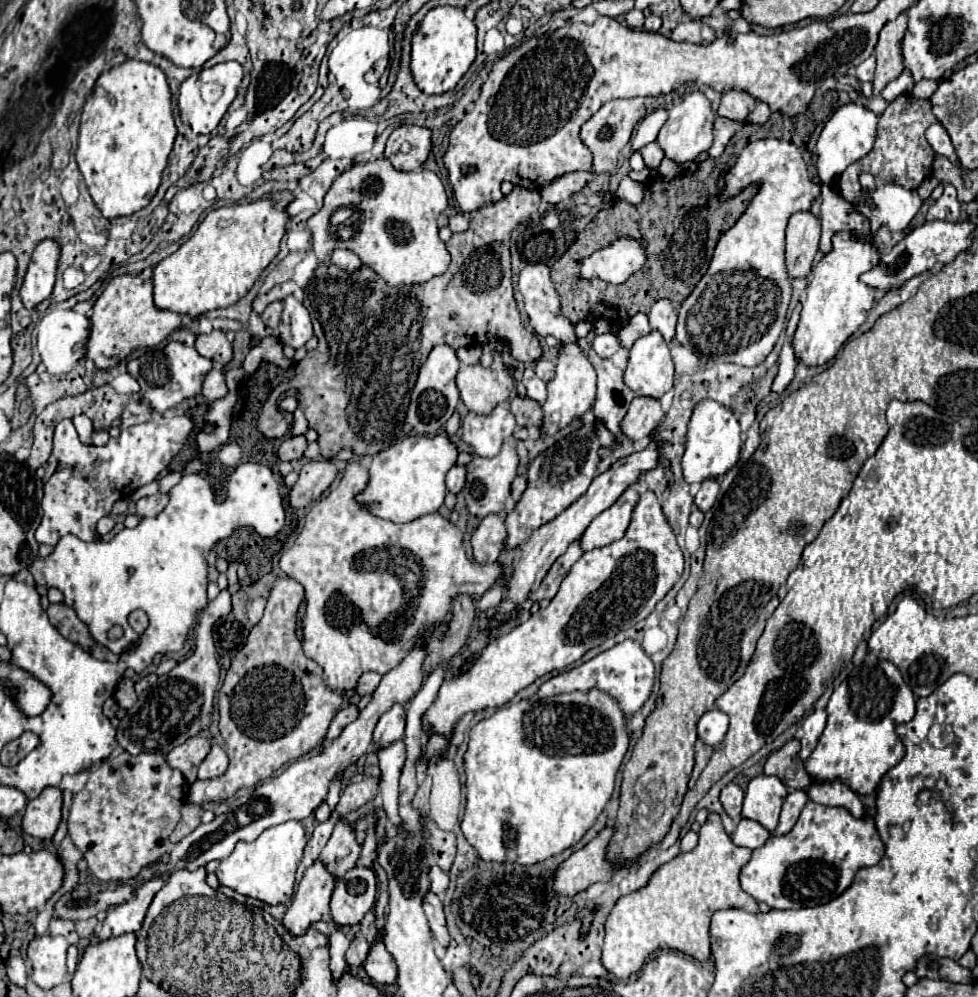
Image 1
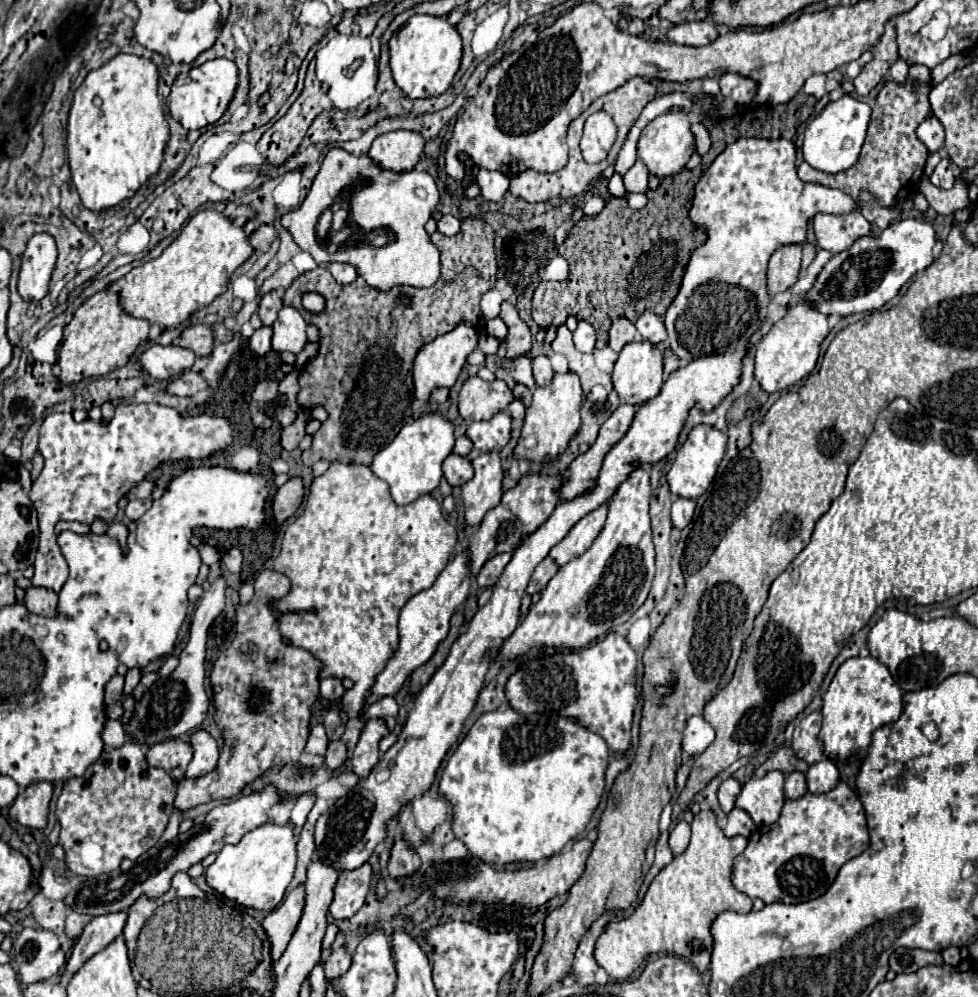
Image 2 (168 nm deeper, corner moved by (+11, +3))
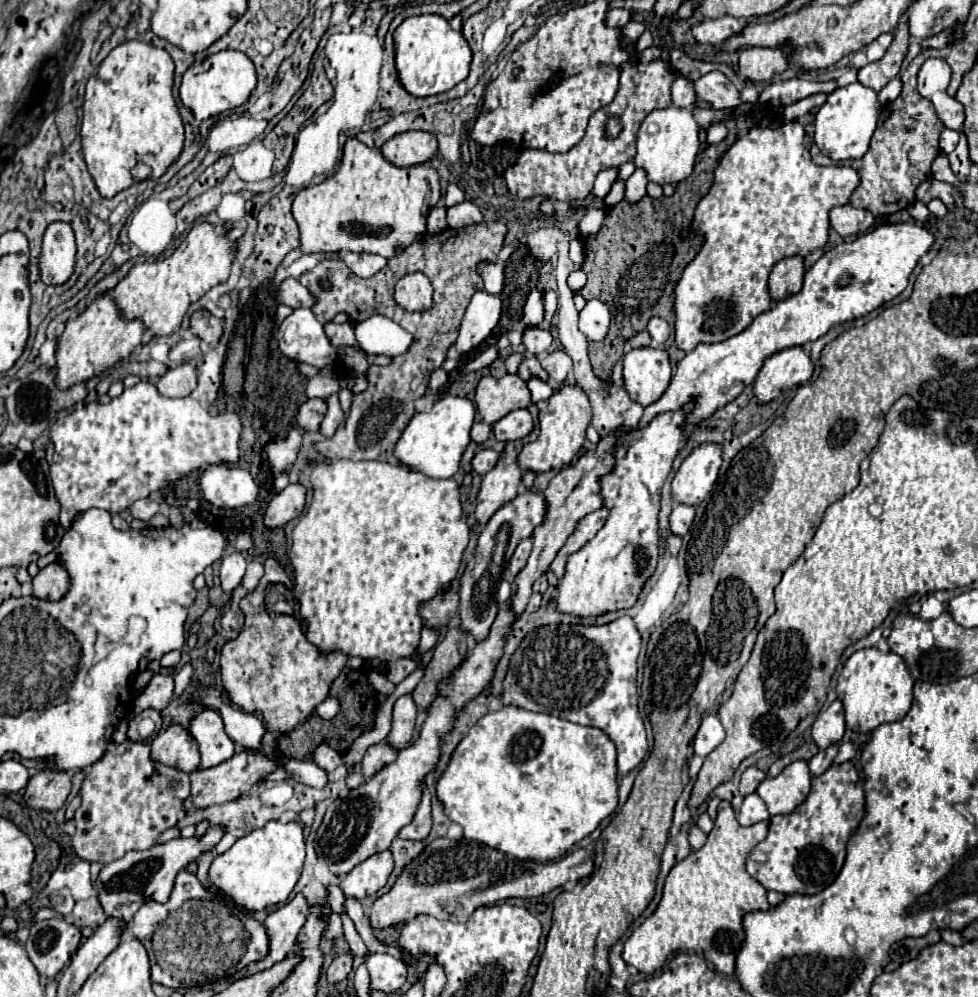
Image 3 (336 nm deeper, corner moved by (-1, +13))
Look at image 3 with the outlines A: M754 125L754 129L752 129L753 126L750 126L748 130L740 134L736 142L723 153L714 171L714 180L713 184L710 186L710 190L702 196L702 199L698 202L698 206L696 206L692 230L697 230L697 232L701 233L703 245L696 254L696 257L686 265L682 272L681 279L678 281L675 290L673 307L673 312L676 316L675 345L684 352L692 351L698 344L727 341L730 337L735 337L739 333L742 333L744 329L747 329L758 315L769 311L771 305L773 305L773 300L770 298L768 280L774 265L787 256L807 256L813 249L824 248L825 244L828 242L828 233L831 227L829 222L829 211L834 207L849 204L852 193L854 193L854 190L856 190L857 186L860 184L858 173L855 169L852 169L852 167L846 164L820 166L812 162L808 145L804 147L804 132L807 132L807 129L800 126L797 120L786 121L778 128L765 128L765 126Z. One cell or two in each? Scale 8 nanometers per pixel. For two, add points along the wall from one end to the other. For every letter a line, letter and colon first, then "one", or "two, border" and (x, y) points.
A: one

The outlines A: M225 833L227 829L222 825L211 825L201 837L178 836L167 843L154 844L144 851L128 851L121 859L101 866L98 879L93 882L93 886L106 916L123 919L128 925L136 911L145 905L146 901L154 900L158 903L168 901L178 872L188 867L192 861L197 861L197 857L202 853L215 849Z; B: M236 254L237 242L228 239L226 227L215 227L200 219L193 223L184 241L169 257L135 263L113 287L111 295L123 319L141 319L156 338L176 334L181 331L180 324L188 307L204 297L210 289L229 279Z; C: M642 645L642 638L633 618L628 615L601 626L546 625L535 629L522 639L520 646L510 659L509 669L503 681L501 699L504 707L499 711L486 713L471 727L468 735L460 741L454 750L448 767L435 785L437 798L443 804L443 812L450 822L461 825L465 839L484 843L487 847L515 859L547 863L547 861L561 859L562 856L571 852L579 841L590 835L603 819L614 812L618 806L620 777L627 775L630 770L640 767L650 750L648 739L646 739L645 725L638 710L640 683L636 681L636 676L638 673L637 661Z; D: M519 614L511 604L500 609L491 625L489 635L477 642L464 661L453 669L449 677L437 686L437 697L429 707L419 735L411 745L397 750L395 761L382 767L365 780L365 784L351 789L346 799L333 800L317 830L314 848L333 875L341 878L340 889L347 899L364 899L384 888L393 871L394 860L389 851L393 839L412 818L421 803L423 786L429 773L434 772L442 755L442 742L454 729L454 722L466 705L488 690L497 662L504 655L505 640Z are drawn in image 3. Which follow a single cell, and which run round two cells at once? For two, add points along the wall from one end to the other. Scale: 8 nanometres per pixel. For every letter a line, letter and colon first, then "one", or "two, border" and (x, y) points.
A: one
B: one
C: two, border (504, 706), (514, 704), (577, 724), (596, 726), (615, 745), (616, 767), (620, 776)
D: two, border (388, 850), (384, 849), (374, 852), (356, 864), (341, 878)

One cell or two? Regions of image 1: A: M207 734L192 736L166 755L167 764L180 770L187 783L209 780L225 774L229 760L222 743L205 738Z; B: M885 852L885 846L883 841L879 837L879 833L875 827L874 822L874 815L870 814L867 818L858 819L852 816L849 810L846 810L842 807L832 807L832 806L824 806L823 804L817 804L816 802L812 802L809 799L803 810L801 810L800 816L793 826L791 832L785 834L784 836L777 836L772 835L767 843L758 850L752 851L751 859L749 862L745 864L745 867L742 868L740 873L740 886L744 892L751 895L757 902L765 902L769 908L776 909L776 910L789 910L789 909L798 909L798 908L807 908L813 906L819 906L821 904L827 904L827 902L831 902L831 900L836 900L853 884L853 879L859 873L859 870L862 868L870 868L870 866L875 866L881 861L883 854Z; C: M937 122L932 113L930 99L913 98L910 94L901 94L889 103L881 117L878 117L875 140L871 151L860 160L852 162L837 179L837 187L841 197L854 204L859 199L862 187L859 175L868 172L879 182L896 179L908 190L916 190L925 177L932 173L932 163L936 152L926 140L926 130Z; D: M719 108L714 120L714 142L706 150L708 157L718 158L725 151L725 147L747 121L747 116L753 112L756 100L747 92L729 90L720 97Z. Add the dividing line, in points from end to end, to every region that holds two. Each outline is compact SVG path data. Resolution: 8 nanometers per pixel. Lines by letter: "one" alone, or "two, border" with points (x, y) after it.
A: two, border (214, 741), (198, 765), (198, 778)
B: one
C: one
D: two, border (716, 117), (727, 117), (743, 123)

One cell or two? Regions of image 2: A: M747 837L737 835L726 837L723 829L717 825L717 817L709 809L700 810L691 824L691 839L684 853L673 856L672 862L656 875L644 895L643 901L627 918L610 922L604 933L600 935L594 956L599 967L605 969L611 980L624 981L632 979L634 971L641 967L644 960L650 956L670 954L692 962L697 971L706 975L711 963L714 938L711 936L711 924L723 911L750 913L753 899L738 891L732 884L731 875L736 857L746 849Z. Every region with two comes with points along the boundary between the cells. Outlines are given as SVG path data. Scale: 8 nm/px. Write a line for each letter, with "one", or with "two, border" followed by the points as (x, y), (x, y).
A: one

